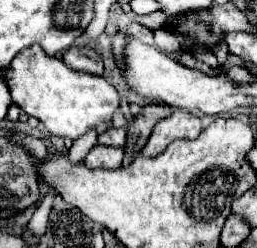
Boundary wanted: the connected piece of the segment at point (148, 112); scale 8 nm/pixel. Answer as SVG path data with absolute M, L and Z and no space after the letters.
M146 105L142 107L142 111L128 123L128 133L126 133L126 147L124 147L124 163L122 165L130 165L132 159L140 153L140 149L146 145L154 125L172 115L172 107L168 105Z

